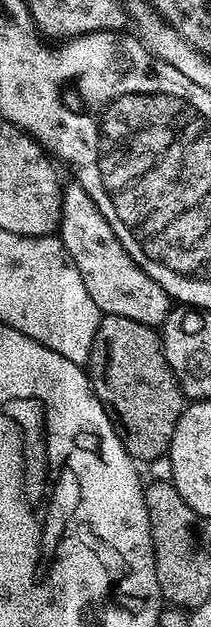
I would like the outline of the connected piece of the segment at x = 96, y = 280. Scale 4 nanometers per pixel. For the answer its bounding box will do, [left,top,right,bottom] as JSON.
[59,183,171,327]

